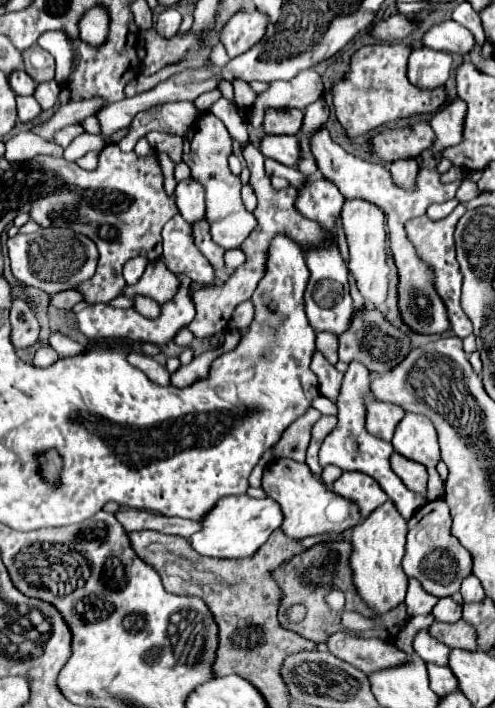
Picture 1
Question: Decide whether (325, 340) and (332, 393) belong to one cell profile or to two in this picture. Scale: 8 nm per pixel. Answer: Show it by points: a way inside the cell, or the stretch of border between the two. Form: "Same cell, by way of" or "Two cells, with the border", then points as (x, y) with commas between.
Two cells, with the border (316, 349), (320, 350), (320, 353), (323, 353), (324, 357), (327, 358), (327, 360), (331, 364), (335, 365)

